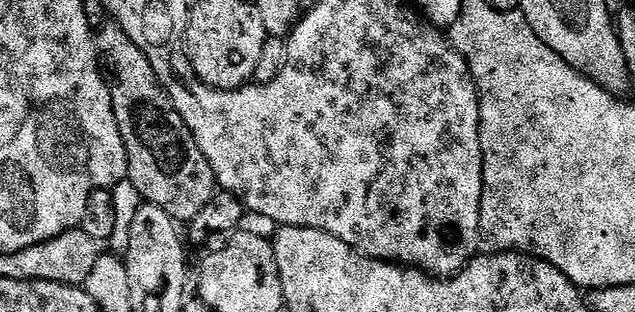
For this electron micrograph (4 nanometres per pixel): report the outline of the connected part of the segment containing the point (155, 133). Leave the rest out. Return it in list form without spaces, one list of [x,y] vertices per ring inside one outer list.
[[[108,20],[104,25],[95,31],[96,39],[96,55],[100,61],[100,68],[104,75],[105,82],[110,88],[110,100],[114,104],[114,120],[118,120],[118,132],[122,132],[122,140],[126,144],[126,156],[128,157],[128,177],[134,188],[140,193],[141,199],[149,206],[157,206],[162,208],[162,212],[166,212],[171,218],[175,218],[177,223],[191,223],[194,216],[198,216],[198,212],[202,212],[202,208],[206,208],[206,204],[210,204],[210,200],[218,192],[218,183],[214,172],[210,168],[210,164],[206,160],[206,156],[202,156],[202,148],[198,148],[198,144],[194,140],[194,136],[190,132],[190,128],[186,128],[186,124],[182,120],[182,116],[178,116],[178,112],[174,108],[174,104],[168,99],[168,93],[162,88],[162,84],[158,80],[158,76],[154,72],[154,68],[150,68],[150,60],[146,60],[146,52],[142,52],[142,48],[138,48],[138,44],[134,44],[134,40],[130,40],[130,36],[126,36],[126,32],[122,32],[122,28],[117,22]]]

